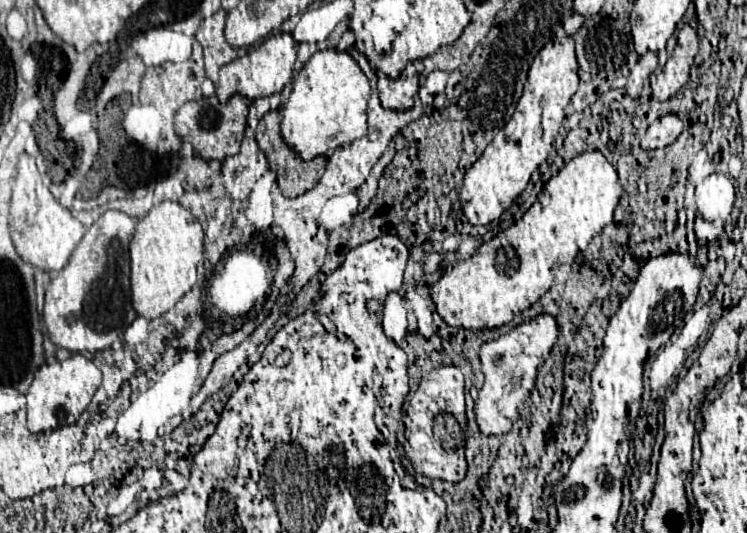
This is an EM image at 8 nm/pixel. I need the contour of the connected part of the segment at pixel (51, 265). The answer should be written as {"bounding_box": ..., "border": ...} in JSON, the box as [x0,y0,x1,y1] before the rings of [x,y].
{"bounding_box":[11,188,85,272],"border":[[[41,188],[35,190],[35,202],[15,202],[13,200],[13,216],[11,216],[11,238],[13,244],[19,252],[19,256],[45,272],[51,270],[61,270],[67,262],[75,246],[85,234],[85,226],[73,218],[73,214],[63,208],[51,194],[49,190]]]}

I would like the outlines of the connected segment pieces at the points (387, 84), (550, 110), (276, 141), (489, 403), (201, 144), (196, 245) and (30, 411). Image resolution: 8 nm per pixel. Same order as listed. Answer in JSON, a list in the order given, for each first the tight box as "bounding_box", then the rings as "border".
[{"bounding_box":[377,62,419,110],"border":[[[411,62],[399,74],[399,78],[389,78],[379,72],[377,90],[379,90],[379,98],[381,98],[383,108],[407,110],[413,106],[413,96],[419,90],[419,74]]]},{"bounding_box":[459,36,579,226],"border":[[[567,36],[549,40],[535,56],[529,68],[529,78],[525,82],[523,96],[517,102],[511,120],[505,124],[505,128],[497,132],[493,142],[483,150],[483,154],[465,174],[459,198],[463,214],[471,224],[481,226],[497,220],[525,190],[531,174],[549,156],[553,140],[565,118],[563,110],[575,94],[577,82],[579,76],[573,38]]]},{"bounding_box":[257,110,327,198],"border":[[[277,110],[267,112],[267,114],[261,118],[259,126],[257,126],[257,144],[259,144],[259,148],[265,152],[265,156],[267,156],[267,160],[269,160],[269,166],[275,168],[275,172],[277,172],[277,182],[279,182],[279,188],[283,190],[283,194],[289,196],[289,198],[295,198],[295,196],[311,190],[311,188],[317,184],[317,180],[319,180],[319,178],[323,176],[323,172],[325,172],[327,158],[325,158],[325,156],[317,156],[317,158],[313,158],[313,160],[309,160],[309,162],[301,160],[301,158],[285,144],[285,140],[281,138],[279,122],[281,122],[281,120],[279,120],[279,112],[277,112]]]},{"bounding_box":[475,314,557,434],"border":[[[539,314],[533,318],[535,324],[519,324],[509,334],[485,342],[479,350],[481,370],[485,374],[485,384],[475,402],[477,424],[483,434],[507,434],[511,430],[513,420],[519,418],[523,404],[535,386],[535,376],[543,360],[549,356],[555,340],[557,340],[557,322],[551,314]]]},{"bounding_box":[175,94,247,160],"border":[[[233,94],[233,98],[229,98],[229,102],[225,104],[221,104],[217,96],[209,96],[209,98],[203,96],[199,100],[189,100],[179,108],[175,118],[175,130],[181,138],[191,142],[193,150],[201,158],[225,160],[227,156],[239,152],[241,138],[245,132],[245,122],[247,122],[247,102],[239,94]]]},{"bounding_box":[129,200,203,320],"border":[[[165,200],[151,208],[151,212],[137,224],[137,232],[129,244],[130,283],[133,308],[139,316],[153,320],[165,314],[169,308],[177,304],[197,282],[197,262],[203,258],[203,228],[197,218],[183,208],[179,202]]]},{"bounding_box":[27,354,101,432],"border":[[[73,354],[67,360],[43,364],[35,372],[35,380],[27,392],[27,428],[29,432],[47,432],[67,424],[75,424],[81,412],[89,406],[95,390],[101,384],[101,370],[83,354]]]}]

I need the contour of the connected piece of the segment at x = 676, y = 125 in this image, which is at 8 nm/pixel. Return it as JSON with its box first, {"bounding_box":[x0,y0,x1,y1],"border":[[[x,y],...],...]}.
{"bounding_box":[641,114,683,150],"border":[[[667,114],[657,118],[655,122],[649,124],[645,134],[641,136],[641,148],[643,150],[655,150],[669,146],[671,142],[677,140],[677,136],[683,132],[683,122],[677,114]]]}

